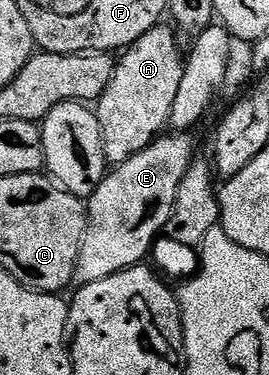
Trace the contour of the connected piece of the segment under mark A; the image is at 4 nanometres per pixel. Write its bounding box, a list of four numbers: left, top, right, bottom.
[97,24,185,165]

